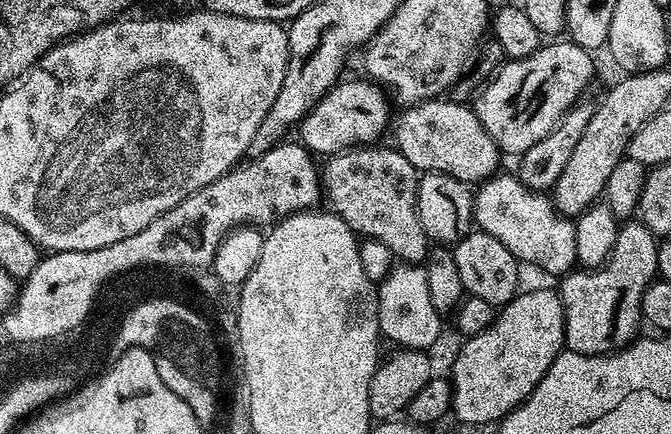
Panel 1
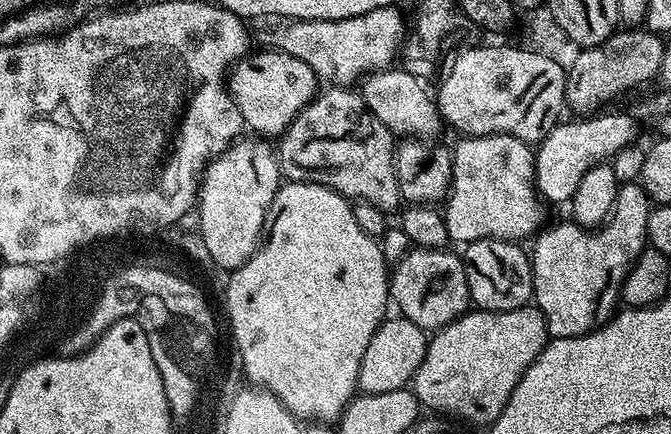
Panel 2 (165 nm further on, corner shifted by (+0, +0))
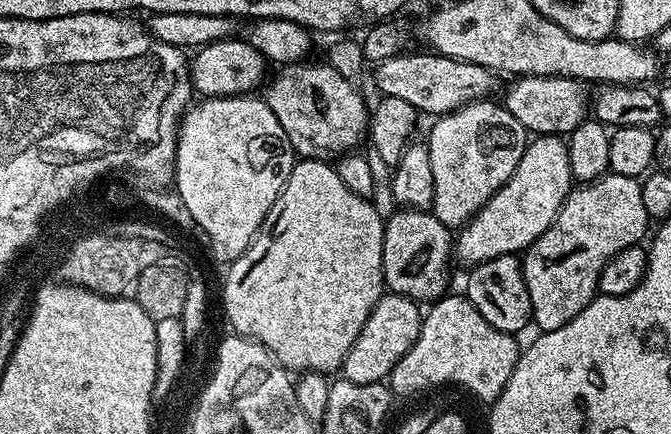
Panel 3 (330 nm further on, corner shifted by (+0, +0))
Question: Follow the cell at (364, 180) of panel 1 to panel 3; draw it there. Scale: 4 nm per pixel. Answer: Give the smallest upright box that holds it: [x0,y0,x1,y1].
[262,62,370,161]

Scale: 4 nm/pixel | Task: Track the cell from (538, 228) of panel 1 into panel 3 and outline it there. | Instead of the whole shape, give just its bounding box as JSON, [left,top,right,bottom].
[426,99,530,230]

